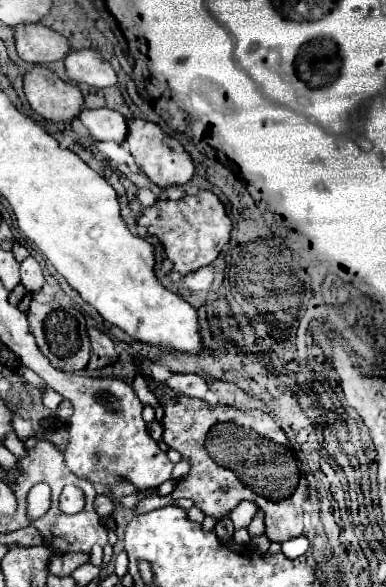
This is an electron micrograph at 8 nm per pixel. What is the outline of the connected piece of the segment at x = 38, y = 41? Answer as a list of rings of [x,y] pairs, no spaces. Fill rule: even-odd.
[[[18,25],[16,29],[16,49],[18,57],[26,63],[44,65],[52,61],[62,61],[70,53],[70,41],[44,27],[44,25]]]

